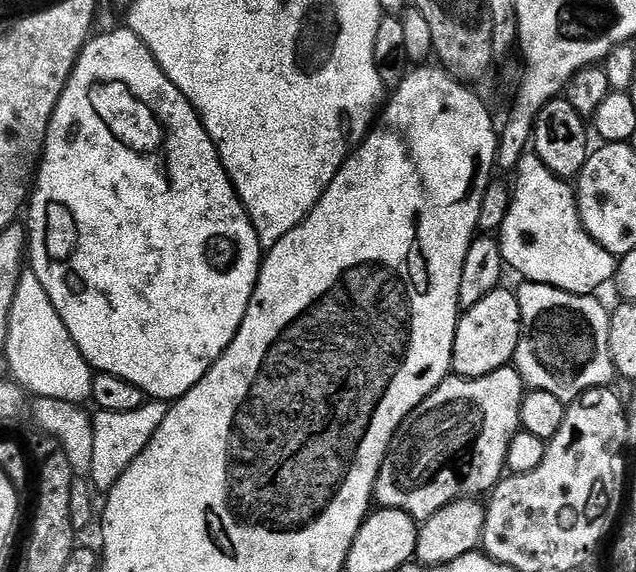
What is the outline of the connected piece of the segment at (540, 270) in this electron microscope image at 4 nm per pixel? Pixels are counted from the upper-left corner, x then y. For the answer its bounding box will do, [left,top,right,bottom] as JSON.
[497,152,617,295]

